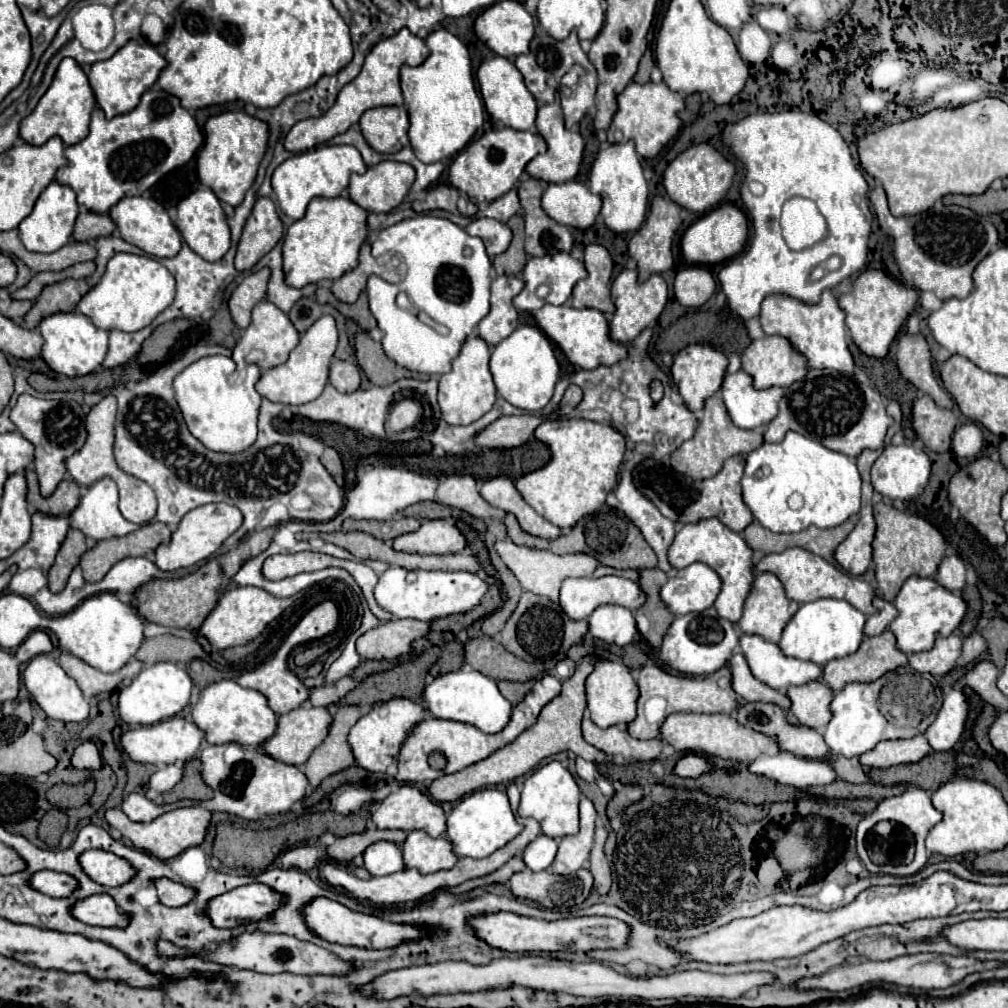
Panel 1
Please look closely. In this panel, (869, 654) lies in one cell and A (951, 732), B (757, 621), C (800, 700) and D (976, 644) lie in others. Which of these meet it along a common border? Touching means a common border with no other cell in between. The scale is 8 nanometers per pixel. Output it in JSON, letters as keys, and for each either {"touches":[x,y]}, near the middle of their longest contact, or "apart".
{"A":"apart","B":"apart","C":{"touches":[828,685]},"D":"apart"}

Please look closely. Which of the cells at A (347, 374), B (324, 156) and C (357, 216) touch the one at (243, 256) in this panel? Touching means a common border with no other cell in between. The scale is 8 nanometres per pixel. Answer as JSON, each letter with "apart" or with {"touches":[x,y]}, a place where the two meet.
{"A":"apart","B":{"touches":[277,206]},"C":{"touches":[283,233]}}

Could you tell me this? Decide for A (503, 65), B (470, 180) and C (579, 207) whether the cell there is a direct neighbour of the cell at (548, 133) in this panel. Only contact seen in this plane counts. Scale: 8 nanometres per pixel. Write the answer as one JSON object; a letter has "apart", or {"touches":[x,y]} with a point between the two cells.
{"A":{"touches":[535,117]},"B":{"touches":[539,153]},"C":{"touches":[560,182]}}

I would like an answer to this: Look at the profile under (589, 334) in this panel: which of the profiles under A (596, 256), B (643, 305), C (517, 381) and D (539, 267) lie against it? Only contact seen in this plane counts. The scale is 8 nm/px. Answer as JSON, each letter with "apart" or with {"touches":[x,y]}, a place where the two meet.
{"A":{"touches":[589,307]},"B":{"touches":[611,337]},"C":{"touches":[545,334]},"D":{"touches":[549,303]}}

